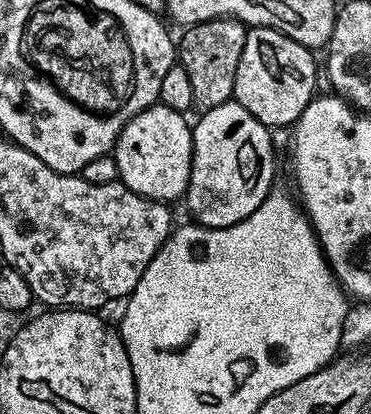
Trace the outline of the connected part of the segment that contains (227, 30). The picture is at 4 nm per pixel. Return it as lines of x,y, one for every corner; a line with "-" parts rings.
213,19
203,23
191,23
176,43
176,59
188,73
192,84
194,102
205,109
224,105
234,97
236,85
236,65
240,65
240,53
244,53
247,24
238,19

